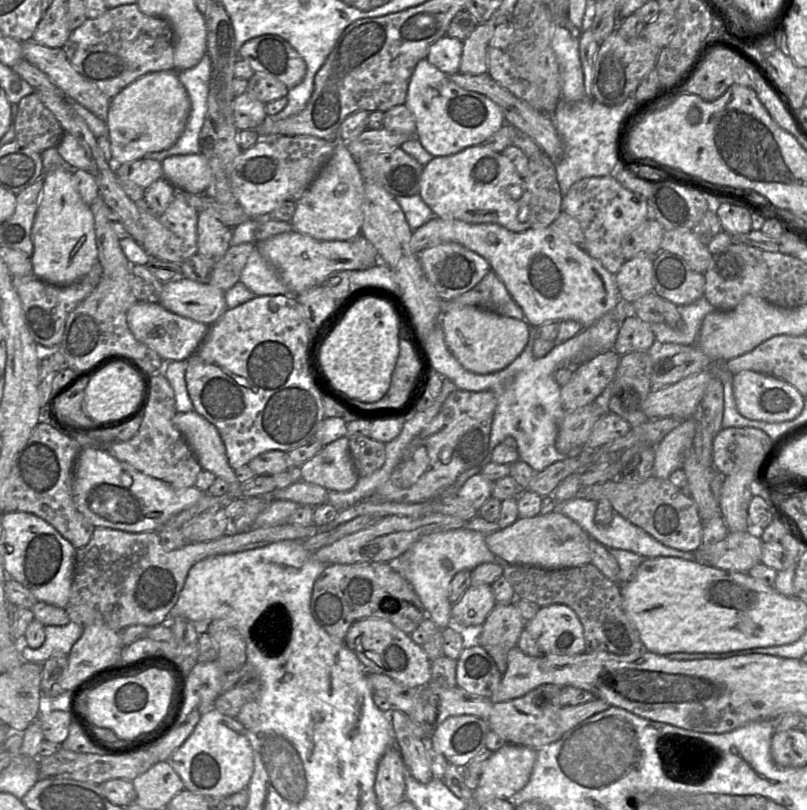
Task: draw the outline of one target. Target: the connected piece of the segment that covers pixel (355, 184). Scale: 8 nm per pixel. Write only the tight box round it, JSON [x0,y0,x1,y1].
[290,142,364,241]

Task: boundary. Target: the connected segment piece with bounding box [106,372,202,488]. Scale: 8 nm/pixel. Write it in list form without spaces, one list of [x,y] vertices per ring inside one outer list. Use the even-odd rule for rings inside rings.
[[[162,372],[152,374],[148,405],[137,433],[130,440],[114,443],[106,450],[118,460],[127,462],[140,472],[175,488],[194,486],[202,467],[189,444],[172,422],[176,413],[174,390],[167,378]]]

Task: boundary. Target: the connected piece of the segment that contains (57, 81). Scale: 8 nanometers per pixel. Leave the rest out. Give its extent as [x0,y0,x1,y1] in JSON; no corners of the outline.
[21,41,112,123]

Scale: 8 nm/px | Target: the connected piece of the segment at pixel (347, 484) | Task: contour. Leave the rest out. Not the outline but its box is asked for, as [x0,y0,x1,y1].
[296,435,359,491]

